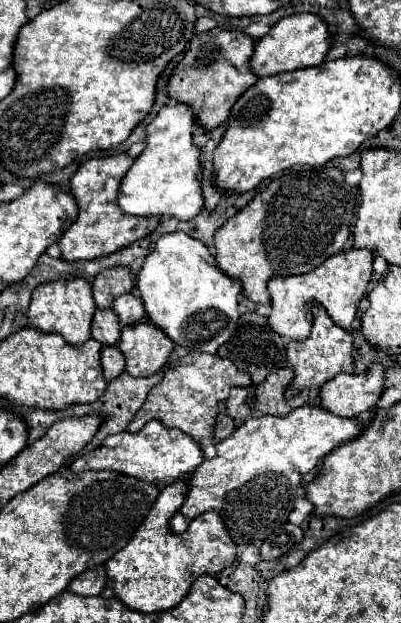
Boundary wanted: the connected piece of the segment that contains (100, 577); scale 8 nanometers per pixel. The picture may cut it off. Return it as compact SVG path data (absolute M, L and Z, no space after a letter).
M95 566L95 568L79 574L79 578L75 578L71 582L69 590L75 594L81 594L81 596L97 596L103 592L105 586L107 586L105 566Z

